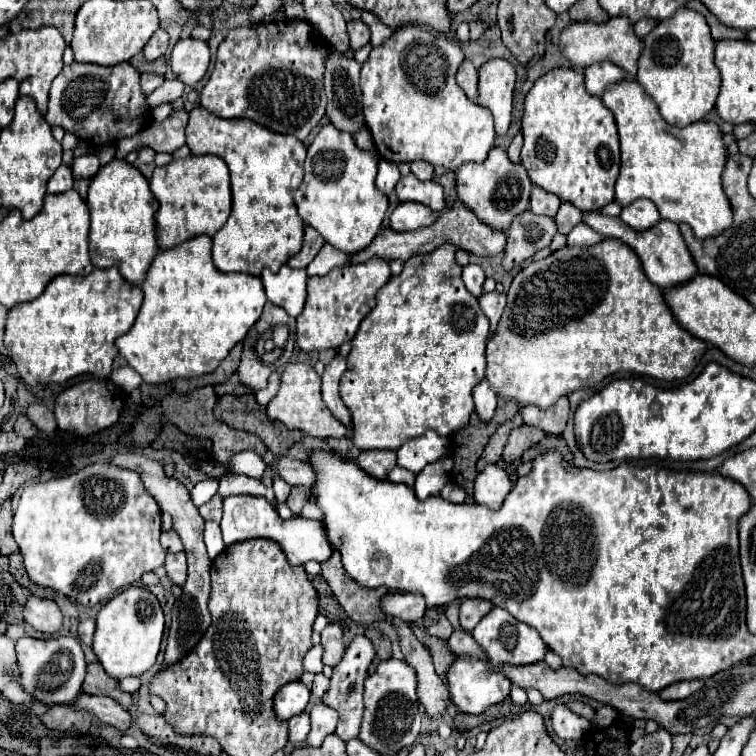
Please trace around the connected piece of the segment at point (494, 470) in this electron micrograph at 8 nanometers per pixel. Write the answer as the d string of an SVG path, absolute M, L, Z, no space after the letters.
M487 464L485 470L479 472L479 476L475 478L473 498L477 504L483 504L487 508L499 508L509 490L511 490L511 480L507 472L497 464Z

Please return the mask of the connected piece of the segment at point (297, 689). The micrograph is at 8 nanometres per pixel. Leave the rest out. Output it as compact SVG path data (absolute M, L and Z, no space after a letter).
M291 682L287 686L283 686L281 690L277 690L275 700L273 700L273 708L279 720L289 720L291 716L303 712L307 708L311 692L305 688L303 682Z

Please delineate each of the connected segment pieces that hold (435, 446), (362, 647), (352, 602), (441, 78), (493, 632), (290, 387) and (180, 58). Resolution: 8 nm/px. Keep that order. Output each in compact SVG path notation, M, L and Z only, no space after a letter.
M427 432L415 440L405 442L399 452L397 452L397 464L411 470L413 474L419 474L427 464L439 460L449 446L449 440L435 434Z
M355 636L353 642L349 644L349 648L345 650L345 656L341 658L341 662L333 668L333 676L331 676L331 686L327 690L327 694L323 696L323 704L333 706L333 710L339 712L339 724L335 734L341 740L351 740L359 736L359 726L363 722L363 682L367 678L367 670L369 664L373 662L375 652L371 652L371 642L367 636Z
M335 552L327 562L321 564L321 576L327 580L335 598L355 624L369 620L385 620L379 610L379 600L387 594L387 588L365 588L347 576L341 564L341 554Z
M417 26L395 30L387 42L371 50L367 62L361 68L363 116L381 158L393 164L425 160L431 166L443 166L451 172L467 162L483 162L487 158L495 140L493 116L487 108L465 98L463 90L457 86L455 72L463 58L465 56L455 40Z
M491 608L491 612L487 612L481 622L475 626L475 630L471 632L473 638L477 640L477 644L487 652L489 660L493 664L533 664L543 660L545 656L545 642L539 636L539 632L535 632L535 628L515 620L505 608Z
M287 364L285 372L281 374L281 386L277 396L267 404L267 416L271 420L281 420L287 424L287 428L297 428L309 436L315 438L343 438L347 434L345 426L329 412L321 398L321 386L319 386L319 376L309 364Z
M183 38L173 46L171 70L187 86L199 82L209 66L209 46L203 40Z

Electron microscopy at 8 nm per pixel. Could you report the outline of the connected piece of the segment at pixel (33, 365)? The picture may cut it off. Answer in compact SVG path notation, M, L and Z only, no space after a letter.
M95 268L87 276L55 276L37 300L17 304L7 314L5 348L17 364L19 376L35 386L67 382L81 374L107 378L117 354L115 338L125 334L141 308L141 288L123 288L119 270Z

